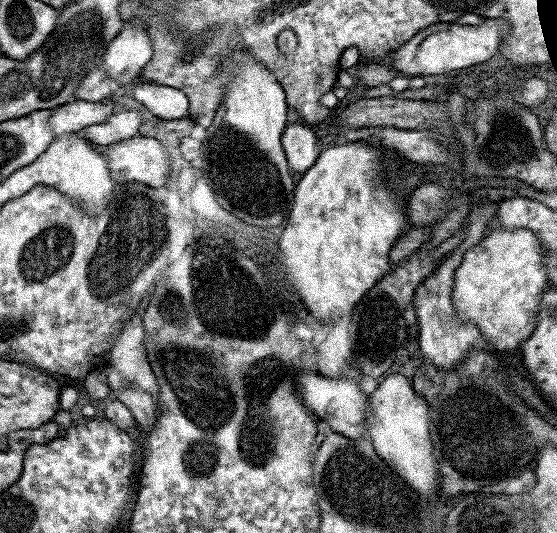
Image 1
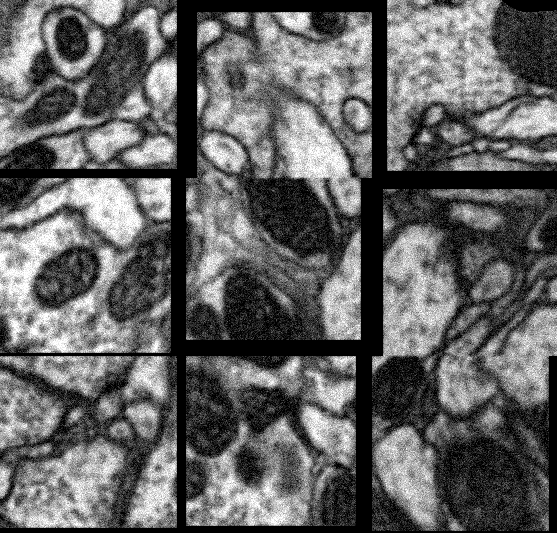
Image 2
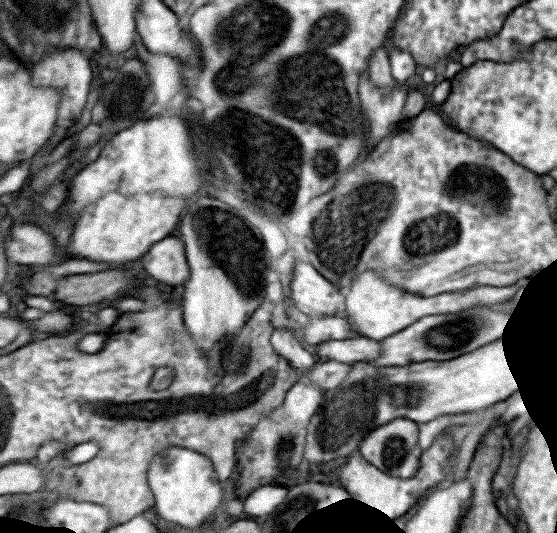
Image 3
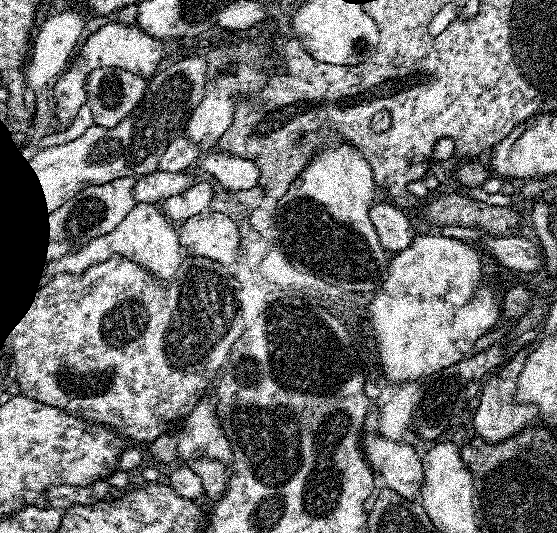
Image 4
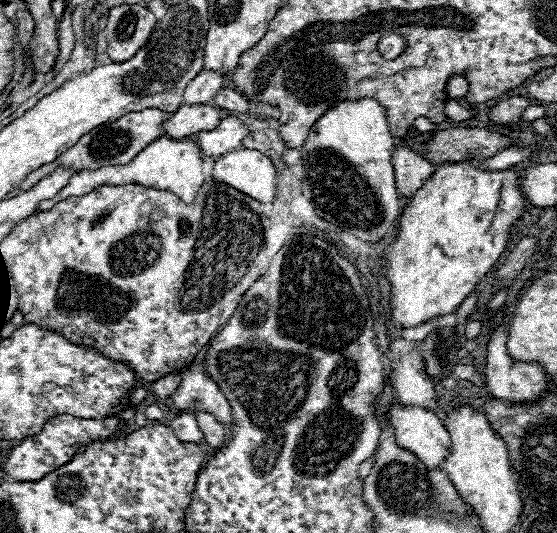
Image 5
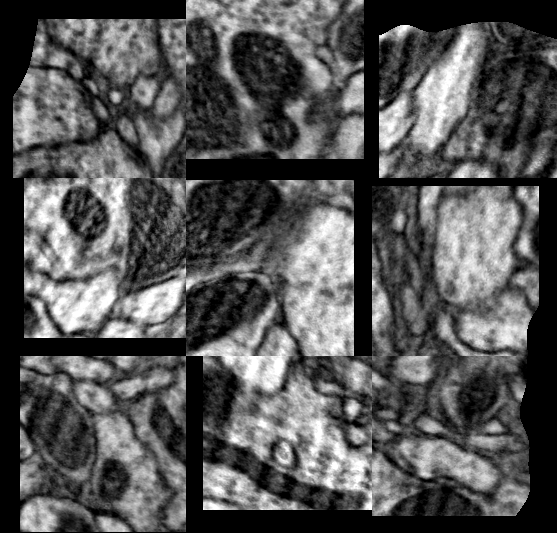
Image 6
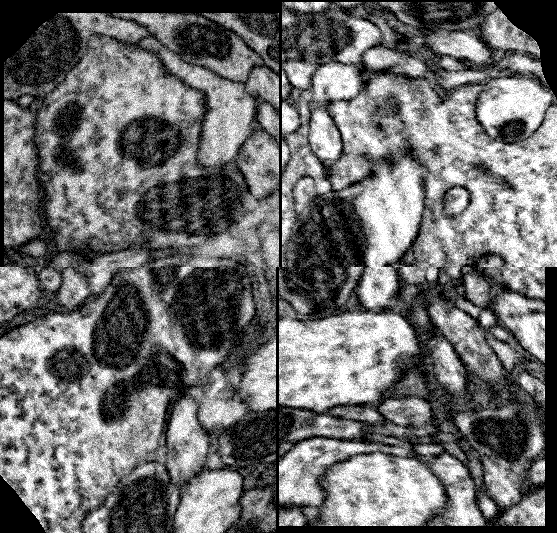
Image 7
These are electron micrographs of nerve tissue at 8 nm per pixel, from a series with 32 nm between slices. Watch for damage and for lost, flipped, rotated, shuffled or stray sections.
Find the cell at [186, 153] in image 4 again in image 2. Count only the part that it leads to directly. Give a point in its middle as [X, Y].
[133, 106]

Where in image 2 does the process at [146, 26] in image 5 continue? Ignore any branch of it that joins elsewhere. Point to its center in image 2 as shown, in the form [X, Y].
[75, 46]

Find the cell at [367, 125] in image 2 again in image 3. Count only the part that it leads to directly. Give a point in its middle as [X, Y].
[161, 379]

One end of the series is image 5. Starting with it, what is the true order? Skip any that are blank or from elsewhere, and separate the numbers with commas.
5, 6, 3, 4, 1, 7, 2

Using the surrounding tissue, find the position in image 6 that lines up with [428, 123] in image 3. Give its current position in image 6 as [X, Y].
[110, 144]

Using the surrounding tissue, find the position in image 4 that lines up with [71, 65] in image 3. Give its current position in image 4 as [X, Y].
[493, 431]

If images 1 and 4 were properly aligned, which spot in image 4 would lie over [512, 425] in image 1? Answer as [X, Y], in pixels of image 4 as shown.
[549, 497]

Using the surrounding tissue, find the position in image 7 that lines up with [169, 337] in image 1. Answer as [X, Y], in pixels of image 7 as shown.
[143, 279]

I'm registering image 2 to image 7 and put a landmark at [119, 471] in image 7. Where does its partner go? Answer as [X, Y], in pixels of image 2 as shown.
[303, 504]

